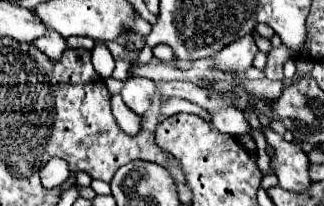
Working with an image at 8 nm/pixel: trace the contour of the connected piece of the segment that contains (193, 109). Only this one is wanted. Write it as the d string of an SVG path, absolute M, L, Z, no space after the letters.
M169 98L163 106L161 106L161 114L167 118L167 116L173 116L173 114L179 114L179 112L191 112L191 114L197 114L205 120L211 120L209 112L205 112L203 108L199 108L197 104L189 102L189 100L179 100L179 98Z

